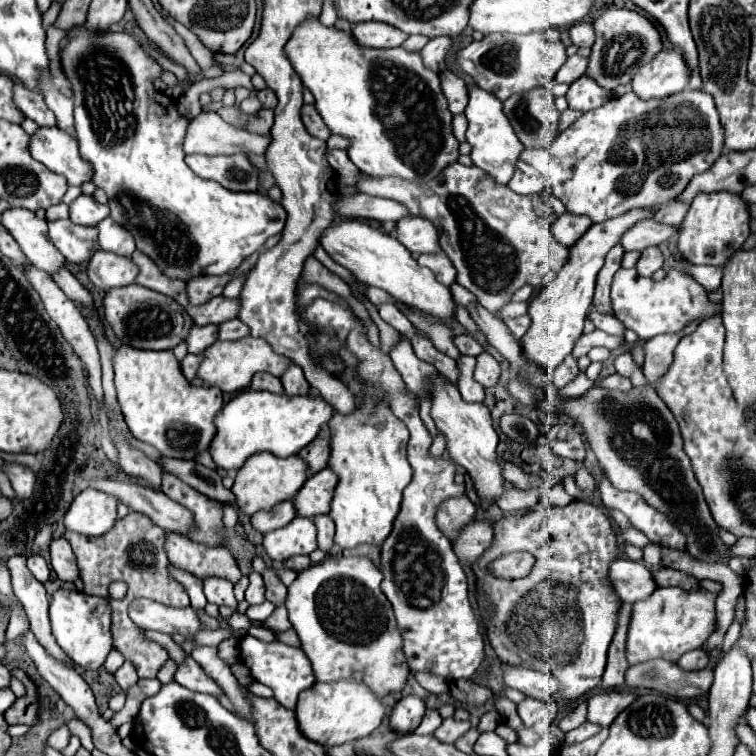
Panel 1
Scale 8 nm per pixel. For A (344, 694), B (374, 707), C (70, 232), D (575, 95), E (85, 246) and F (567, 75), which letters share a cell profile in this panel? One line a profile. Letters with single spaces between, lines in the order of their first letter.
A B
C E
D
F

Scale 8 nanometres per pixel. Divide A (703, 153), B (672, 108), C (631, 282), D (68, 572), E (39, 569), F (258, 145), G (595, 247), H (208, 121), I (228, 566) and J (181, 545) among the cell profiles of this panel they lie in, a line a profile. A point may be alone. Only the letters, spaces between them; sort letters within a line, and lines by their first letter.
A B
C
D
E
F H
G
I J

